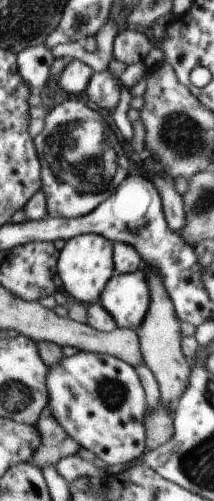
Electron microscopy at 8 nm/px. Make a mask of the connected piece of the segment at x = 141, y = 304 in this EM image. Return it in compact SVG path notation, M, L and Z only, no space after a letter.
M142 267L134 273L116 274L108 281L107 288L104 289L103 296L100 297L100 304L108 311L119 327L125 329L139 329L143 325L151 308L151 279Z

